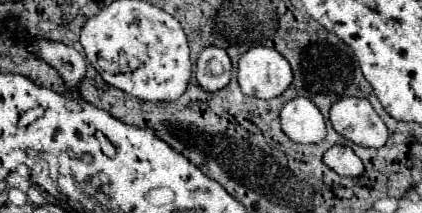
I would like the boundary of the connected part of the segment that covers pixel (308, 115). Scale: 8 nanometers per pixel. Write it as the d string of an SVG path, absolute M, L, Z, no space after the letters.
M296 97L280 111L282 131L296 143L322 143L326 123L318 107L308 97Z

